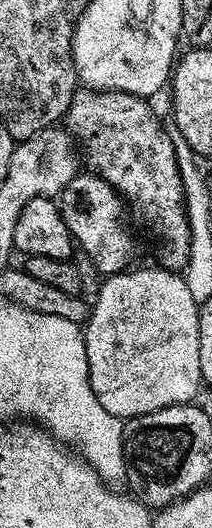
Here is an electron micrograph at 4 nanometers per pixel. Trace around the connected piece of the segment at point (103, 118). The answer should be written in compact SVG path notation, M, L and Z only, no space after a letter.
M82 89L70 102L70 109L64 116L65 130L80 144L81 154L91 172L114 186L122 196L125 206L146 227L154 230L158 238L158 259L165 270L181 272L190 256L190 216L186 202L186 188L182 186L182 174L178 168L178 158L174 152L171 132L162 128L160 120L154 116L147 100L141 95L129 95L123 91L96 91Z

